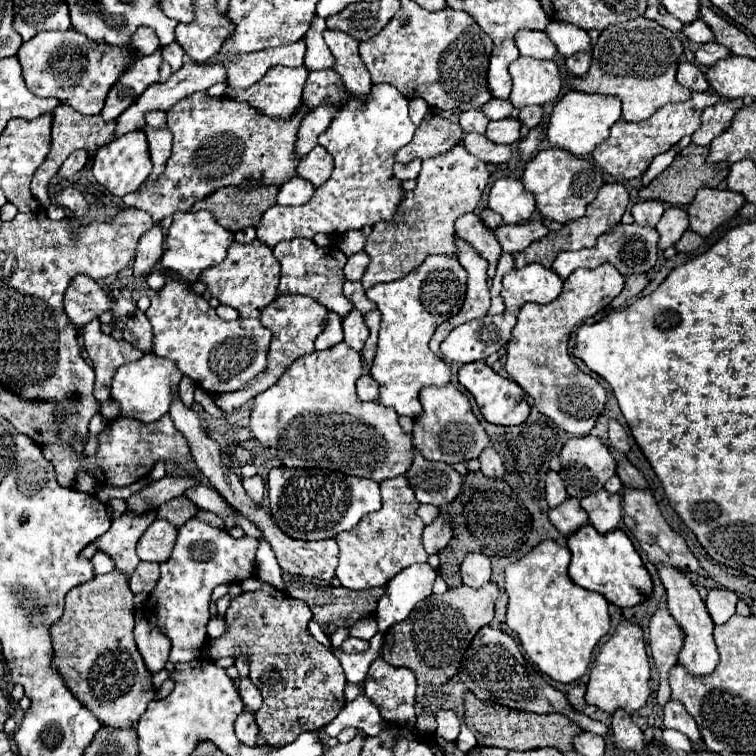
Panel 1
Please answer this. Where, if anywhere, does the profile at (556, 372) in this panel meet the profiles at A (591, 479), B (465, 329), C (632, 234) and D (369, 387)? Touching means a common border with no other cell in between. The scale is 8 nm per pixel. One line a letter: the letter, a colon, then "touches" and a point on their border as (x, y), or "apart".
A: touches (581, 436)
B: touches (511, 332)
C: touches (597, 267)
D: apart

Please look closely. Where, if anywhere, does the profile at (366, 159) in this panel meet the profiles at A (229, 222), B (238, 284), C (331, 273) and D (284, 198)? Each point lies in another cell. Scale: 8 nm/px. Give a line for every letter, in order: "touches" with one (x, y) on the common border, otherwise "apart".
A: touches (263, 213)
B: touches (264, 243)
C: touches (292, 239)
D: touches (298, 205)

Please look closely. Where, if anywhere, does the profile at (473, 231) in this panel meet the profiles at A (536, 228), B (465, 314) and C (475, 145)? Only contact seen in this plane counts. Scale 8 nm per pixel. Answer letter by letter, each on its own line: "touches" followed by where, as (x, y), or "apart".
A: touches (498, 241)
B: touches (477, 252)
C: apart

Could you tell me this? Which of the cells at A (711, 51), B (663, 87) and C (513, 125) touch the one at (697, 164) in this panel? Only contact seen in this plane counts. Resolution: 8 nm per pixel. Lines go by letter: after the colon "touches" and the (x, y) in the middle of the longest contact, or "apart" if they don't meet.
A: apart
B: apart
C: apart

